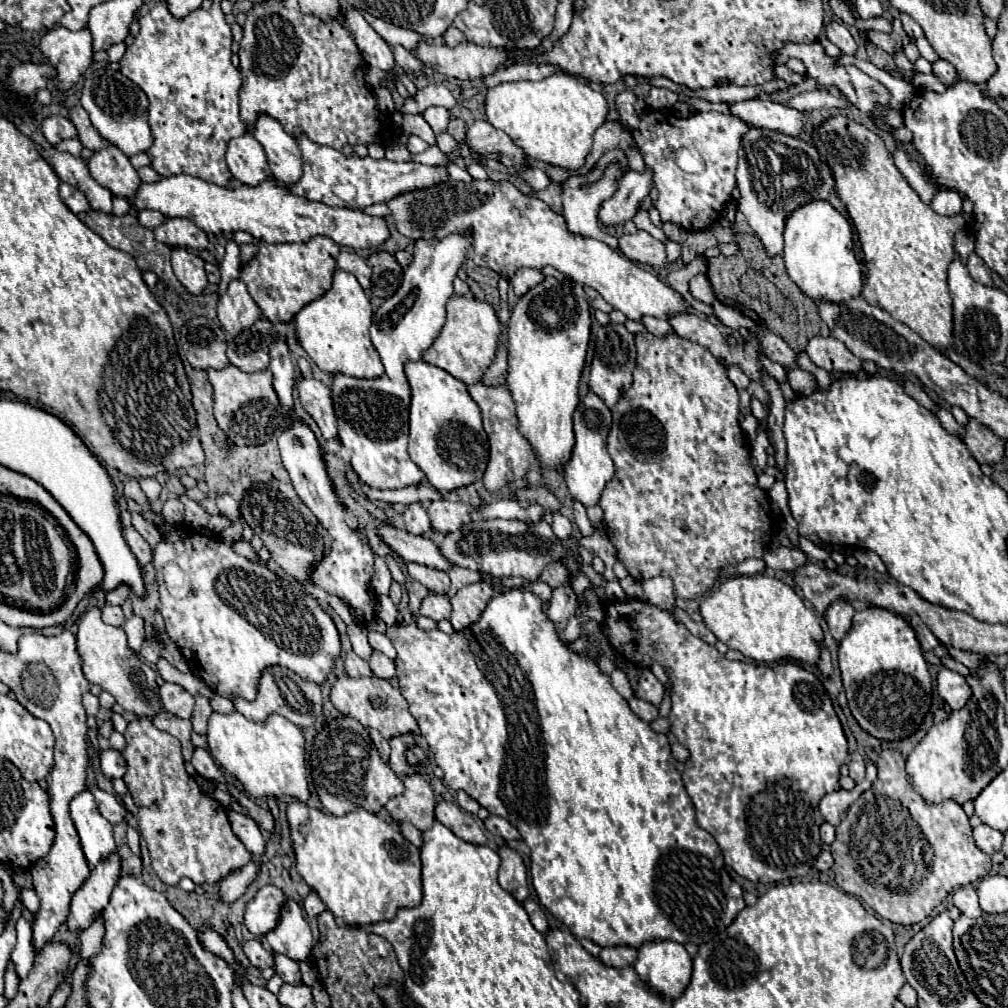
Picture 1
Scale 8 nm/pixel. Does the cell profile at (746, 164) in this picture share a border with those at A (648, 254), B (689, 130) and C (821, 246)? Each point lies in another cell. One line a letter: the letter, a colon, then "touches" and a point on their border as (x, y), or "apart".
A: apart
B: touches (737, 156)
C: touches (795, 211)

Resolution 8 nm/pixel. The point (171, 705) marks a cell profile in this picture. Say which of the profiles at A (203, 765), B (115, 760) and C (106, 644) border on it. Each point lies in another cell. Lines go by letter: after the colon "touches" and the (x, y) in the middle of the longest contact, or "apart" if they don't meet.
A: apart
B: apart
C: touches (160, 699)

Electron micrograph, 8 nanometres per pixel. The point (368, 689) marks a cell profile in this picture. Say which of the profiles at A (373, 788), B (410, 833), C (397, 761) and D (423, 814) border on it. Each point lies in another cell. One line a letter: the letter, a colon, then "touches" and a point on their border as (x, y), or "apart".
A: touches (357, 720)
B: apart
C: touches (403, 733)
D: apart

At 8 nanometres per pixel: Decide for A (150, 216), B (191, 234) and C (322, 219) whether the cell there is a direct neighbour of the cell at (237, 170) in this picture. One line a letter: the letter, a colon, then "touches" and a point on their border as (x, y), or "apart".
A: apart
B: apart
C: touches (257, 185)

